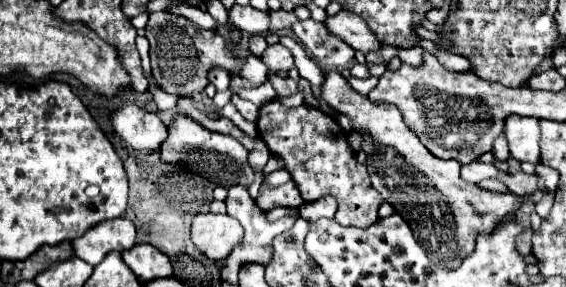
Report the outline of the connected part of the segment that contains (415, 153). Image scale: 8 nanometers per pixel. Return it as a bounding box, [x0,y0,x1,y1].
[321,71,529,269]

